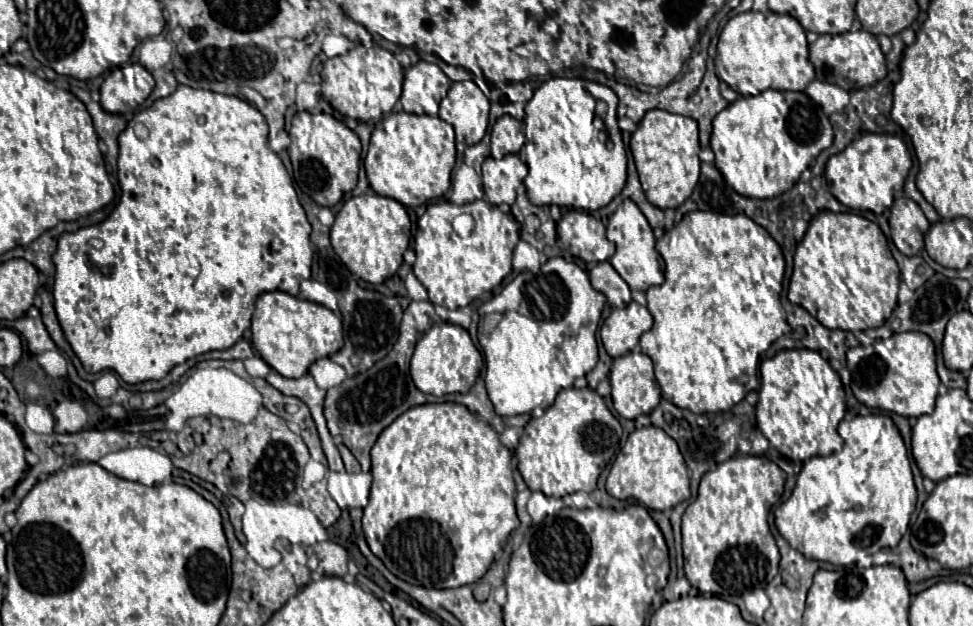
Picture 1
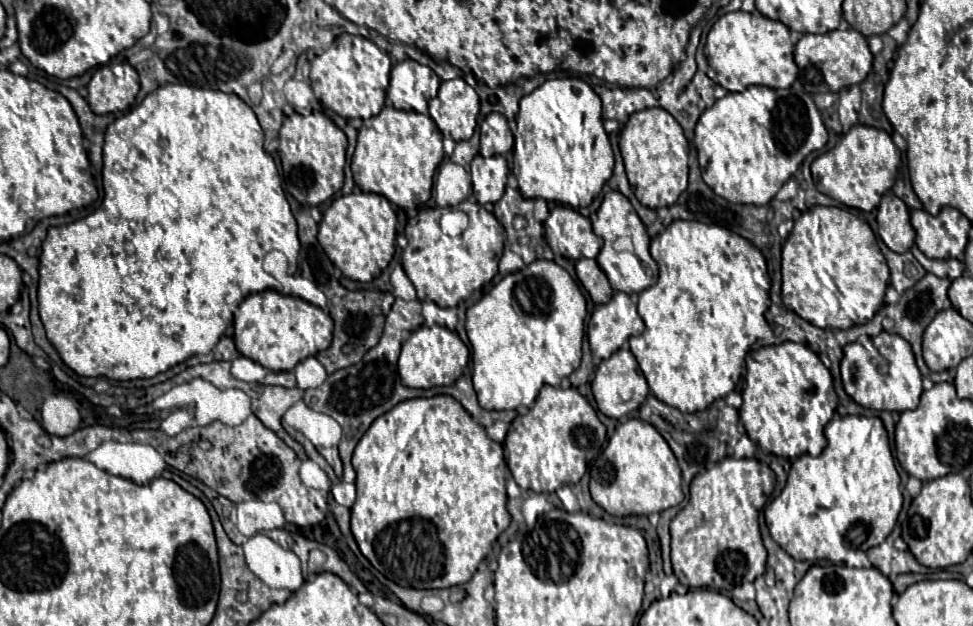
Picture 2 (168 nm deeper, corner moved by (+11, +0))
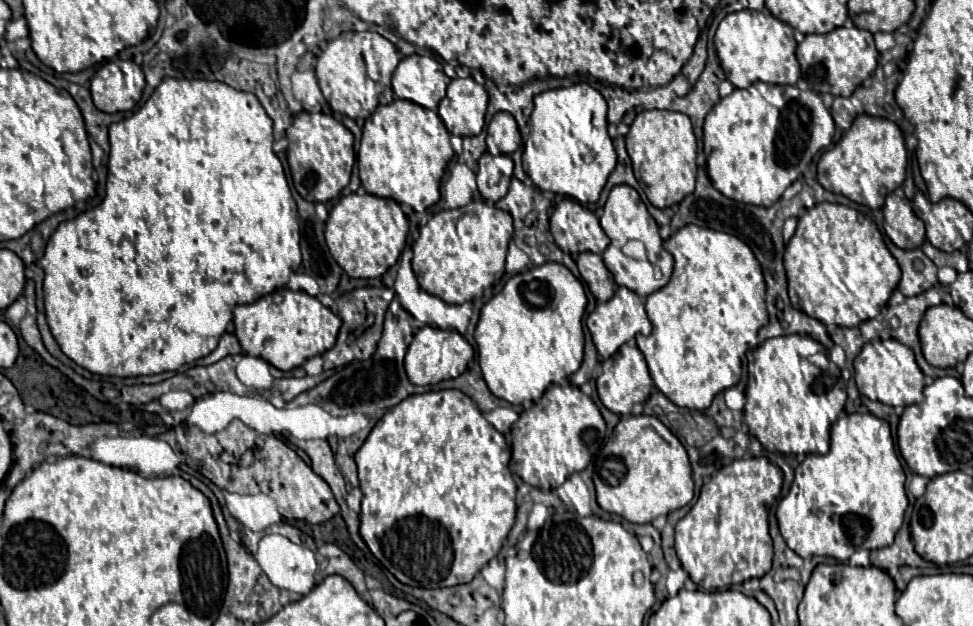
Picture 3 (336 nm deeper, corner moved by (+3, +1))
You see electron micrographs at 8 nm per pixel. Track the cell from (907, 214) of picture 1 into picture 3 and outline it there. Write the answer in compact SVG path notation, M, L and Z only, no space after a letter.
M889 194L883 206L885 234L899 248L919 248L925 242L925 224L915 216L911 202Z

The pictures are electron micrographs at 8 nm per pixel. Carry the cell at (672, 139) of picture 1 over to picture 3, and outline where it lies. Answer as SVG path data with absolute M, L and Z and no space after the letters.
M643 110L629 126L625 144L637 182L653 206L667 208L679 204L695 190L697 139L689 116L671 110Z

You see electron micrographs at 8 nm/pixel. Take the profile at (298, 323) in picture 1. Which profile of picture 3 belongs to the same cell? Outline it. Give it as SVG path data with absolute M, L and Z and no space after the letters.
M281 288L279 294L283 296L279 304L275 304L271 296L263 296L253 304L237 306L233 310L233 322L235 336L245 354L263 358L275 368L289 372L301 366L307 358L313 358L333 348L337 332L341 328L341 320L307 292L293 292L289 288Z

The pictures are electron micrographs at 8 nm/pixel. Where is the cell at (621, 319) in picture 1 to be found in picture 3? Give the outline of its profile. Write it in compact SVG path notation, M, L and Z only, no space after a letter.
M619 286L613 294L611 300L607 302L599 302L595 306L595 310L587 316L587 328L589 332L593 332L593 342L597 346L597 352L603 356L603 358L609 358L613 352L617 352L617 348L625 342L629 342L635 334L649 334L651 332L651 322L647 318L647 312L645 312L645 306L643 306L643 300L629 288L623 288Z

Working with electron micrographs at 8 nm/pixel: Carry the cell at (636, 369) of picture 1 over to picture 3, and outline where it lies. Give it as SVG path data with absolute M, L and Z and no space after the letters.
M635 340L625 342L611 358L603 360L603 374L597 378L597 392L599 392L603 406L609 408L611 412L615 412L619 416L631 414L631 408L635 402L645 402L649 398L651 386L653 386L653 380L649 376L647 362L645 362L641 350L637 348Z

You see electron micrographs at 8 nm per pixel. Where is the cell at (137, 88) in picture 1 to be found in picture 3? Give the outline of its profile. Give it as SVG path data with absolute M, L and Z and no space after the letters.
M131 60L105 62L91 80L91 96L101 112L127 112L143 92L145 78L141 66Z

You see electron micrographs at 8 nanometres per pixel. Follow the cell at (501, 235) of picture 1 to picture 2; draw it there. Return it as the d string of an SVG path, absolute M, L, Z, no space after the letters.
M467 199L459 205L469 215L469 227L457 239L449 239L439 229L441 207L423 209L405 227L409 239L401 263L417 289L421 301L433 301L439 307L455 307L459 301L467 299L475 289L483 287L497 273L497 265L505 247L505 229L483 205Z

